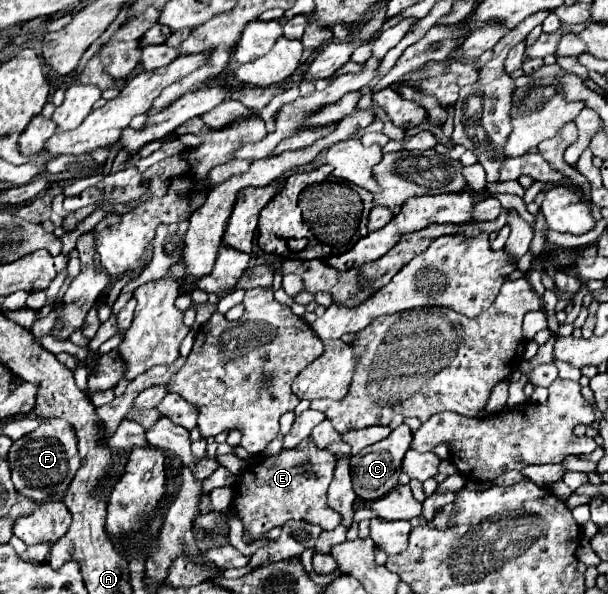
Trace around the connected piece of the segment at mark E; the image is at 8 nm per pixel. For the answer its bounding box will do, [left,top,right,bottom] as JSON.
[233,438,341,540]

